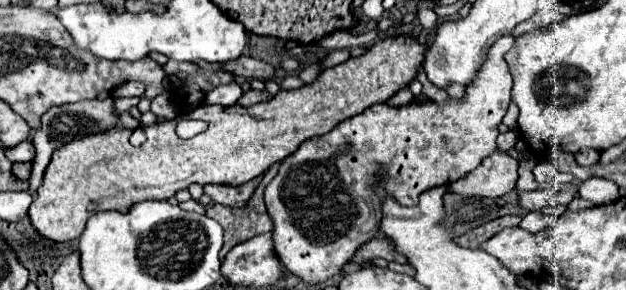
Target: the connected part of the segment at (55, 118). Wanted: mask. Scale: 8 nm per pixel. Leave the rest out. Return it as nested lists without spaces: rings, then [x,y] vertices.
[[[98,98],[96,100],[82,100],[82,102],[62,104],[62,106],[50,108],[42,116],[42,128],[36,132],[36,136],[32,140],[32,144],[36,148],[36,158],[34,158],[34,164],[32,164],[32,176],[28,180],[28,184],[30,184],[28,192],[34,194],[38,190],[38,186],[42,184],[44,170],[46,170],[46,166],[48,166],[54,150],[58,150],[60,146],[64,146],[64,144],[68,144],[72,140],[112,130],[112,128],[116,128],[118,120],[120,120],[120,114],[114,110],[114,100],[112,98],[106,98],[106,100],[98,100]]]

